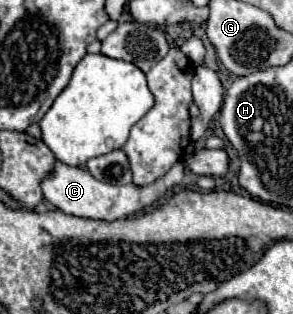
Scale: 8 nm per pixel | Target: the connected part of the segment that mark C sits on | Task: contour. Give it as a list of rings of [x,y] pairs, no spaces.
[[[178,160],[170,168],[170,172],[166,172],[166,176],[154,180],[154,184],[148,184],[148,186],[136,186],[136,184],[116,186],[116,184],[98,182],[88,170],[56,162],[52,174],[42,182],[42,192],[44,192],[44,198],[50,204],[54,204],[58,210],[62,210],[64,214],[72,214],[72,216],[80,216],[80,218],[92,218],[92,220],[114,222],[114,220],[122,220],[122,218],[134,216],[134,214],[142,212],[144,208],[152,206],[172,186],[176,186],[178,182],[182,182],[184,170],[186,170],[184,160]]]

